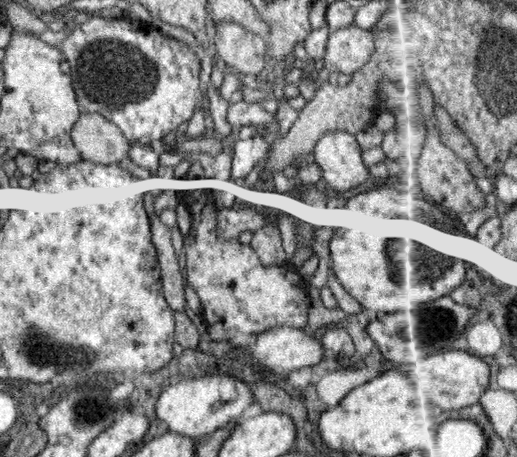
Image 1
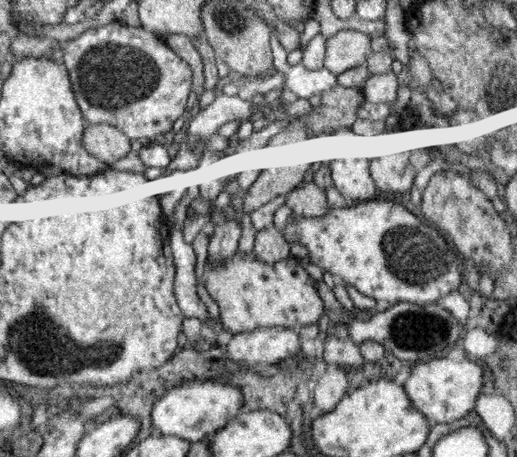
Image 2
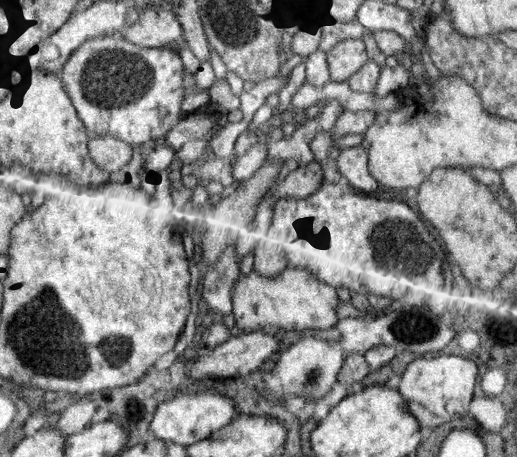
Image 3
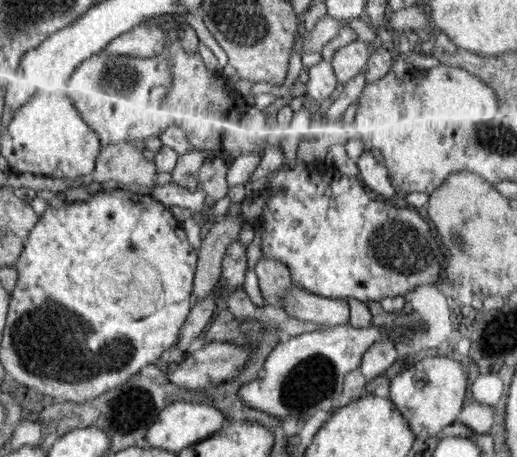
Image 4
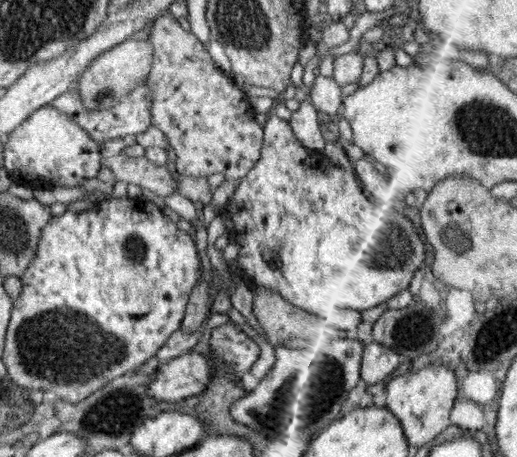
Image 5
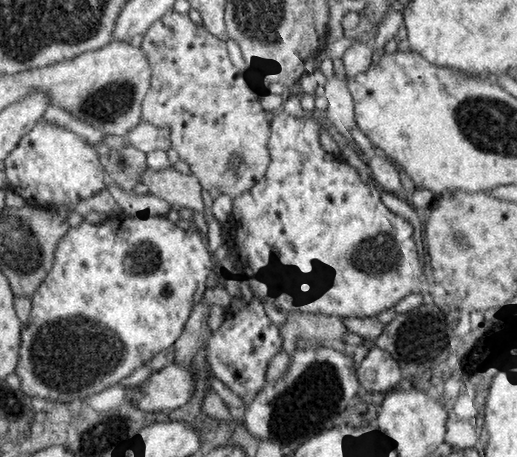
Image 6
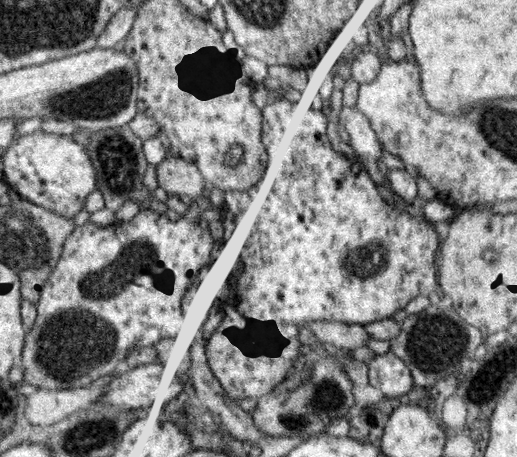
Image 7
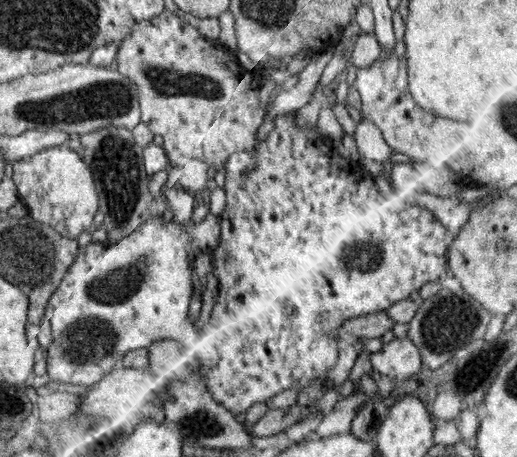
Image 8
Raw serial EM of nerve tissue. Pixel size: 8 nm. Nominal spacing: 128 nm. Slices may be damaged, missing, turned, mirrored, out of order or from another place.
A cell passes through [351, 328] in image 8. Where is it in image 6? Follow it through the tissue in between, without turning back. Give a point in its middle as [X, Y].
[299, 324]

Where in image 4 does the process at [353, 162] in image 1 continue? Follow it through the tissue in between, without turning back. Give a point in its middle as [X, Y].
[373, 173]

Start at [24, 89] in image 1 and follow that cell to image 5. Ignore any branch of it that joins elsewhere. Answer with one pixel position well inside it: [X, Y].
[50, 150]

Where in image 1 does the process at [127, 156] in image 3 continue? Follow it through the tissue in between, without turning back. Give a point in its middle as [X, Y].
[101, 142]

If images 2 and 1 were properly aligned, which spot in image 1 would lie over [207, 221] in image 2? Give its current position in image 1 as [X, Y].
[206, 224]

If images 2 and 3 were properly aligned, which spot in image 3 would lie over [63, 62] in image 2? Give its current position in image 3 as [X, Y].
[59, 62]

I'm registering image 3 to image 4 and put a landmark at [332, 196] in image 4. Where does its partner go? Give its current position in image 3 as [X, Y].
[324, 195]

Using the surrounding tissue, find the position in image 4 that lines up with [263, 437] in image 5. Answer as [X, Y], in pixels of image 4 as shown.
[266, 430]

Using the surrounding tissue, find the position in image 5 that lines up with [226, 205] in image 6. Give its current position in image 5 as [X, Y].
[221, 203]

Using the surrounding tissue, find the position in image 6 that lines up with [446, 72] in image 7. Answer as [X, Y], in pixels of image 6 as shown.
[439, 65]

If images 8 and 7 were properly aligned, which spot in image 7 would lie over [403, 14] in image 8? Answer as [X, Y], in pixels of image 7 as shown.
[404, 28]

